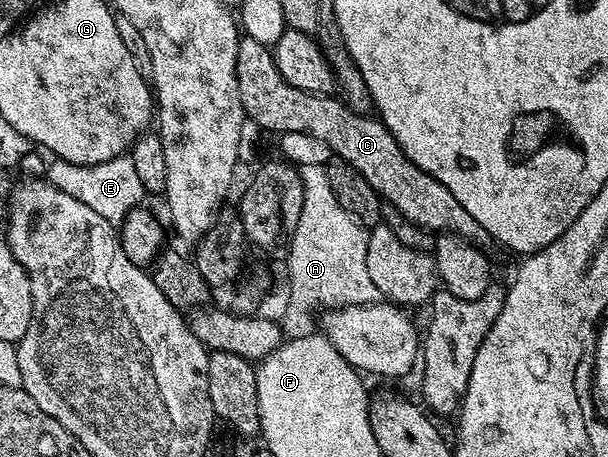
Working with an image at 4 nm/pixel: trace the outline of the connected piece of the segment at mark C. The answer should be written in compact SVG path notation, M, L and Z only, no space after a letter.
M246 37L239 40L237 81L243 114L250 122L252 119L257 126L274 133L309 133L313 137L321 137L321 141L329 145L334 158L349 161L349 165L353 165L353 169L357 169L357 173L361 173L361 177L373 185L379 198L405 213L413 225L424 227L432 233L461 235L476 247L487 249L492 246L490 233L481 229L481 225L477 225L477 221L465 213L461 201L457 201L457 197L453 197L453 193L449 193L441 181L405 157L401 145L397 145L393 133L389 133L382 119L353 113L338 98L293 89L293 85L281 77L274 54L261 45L261 41Z

